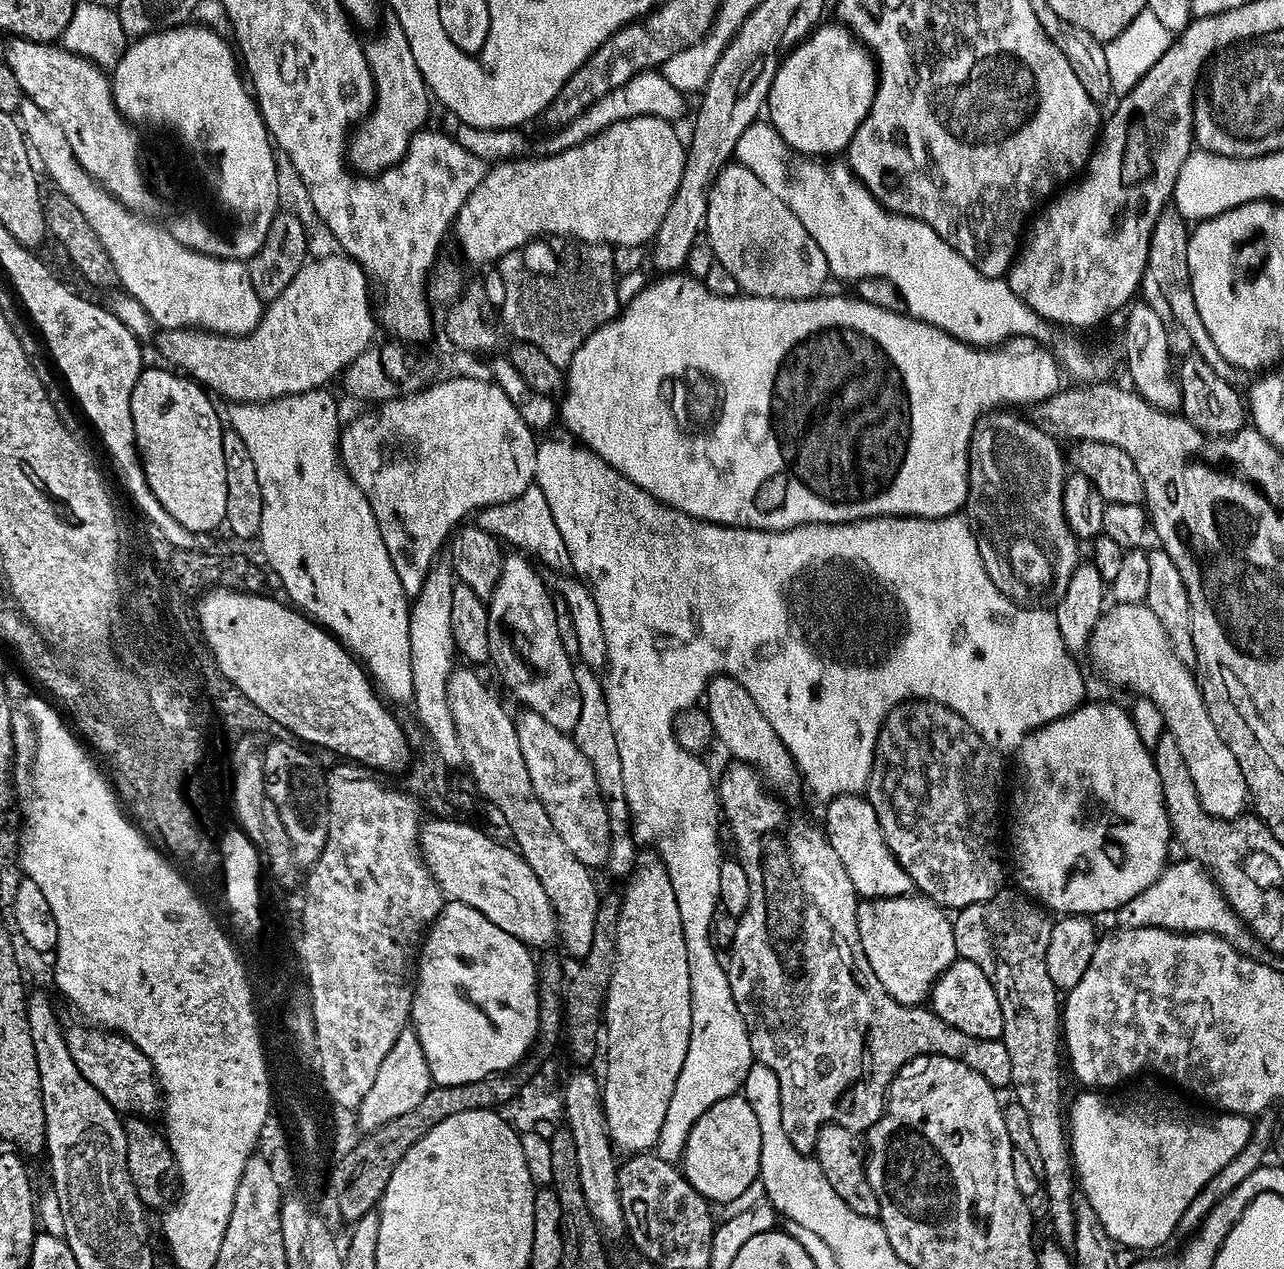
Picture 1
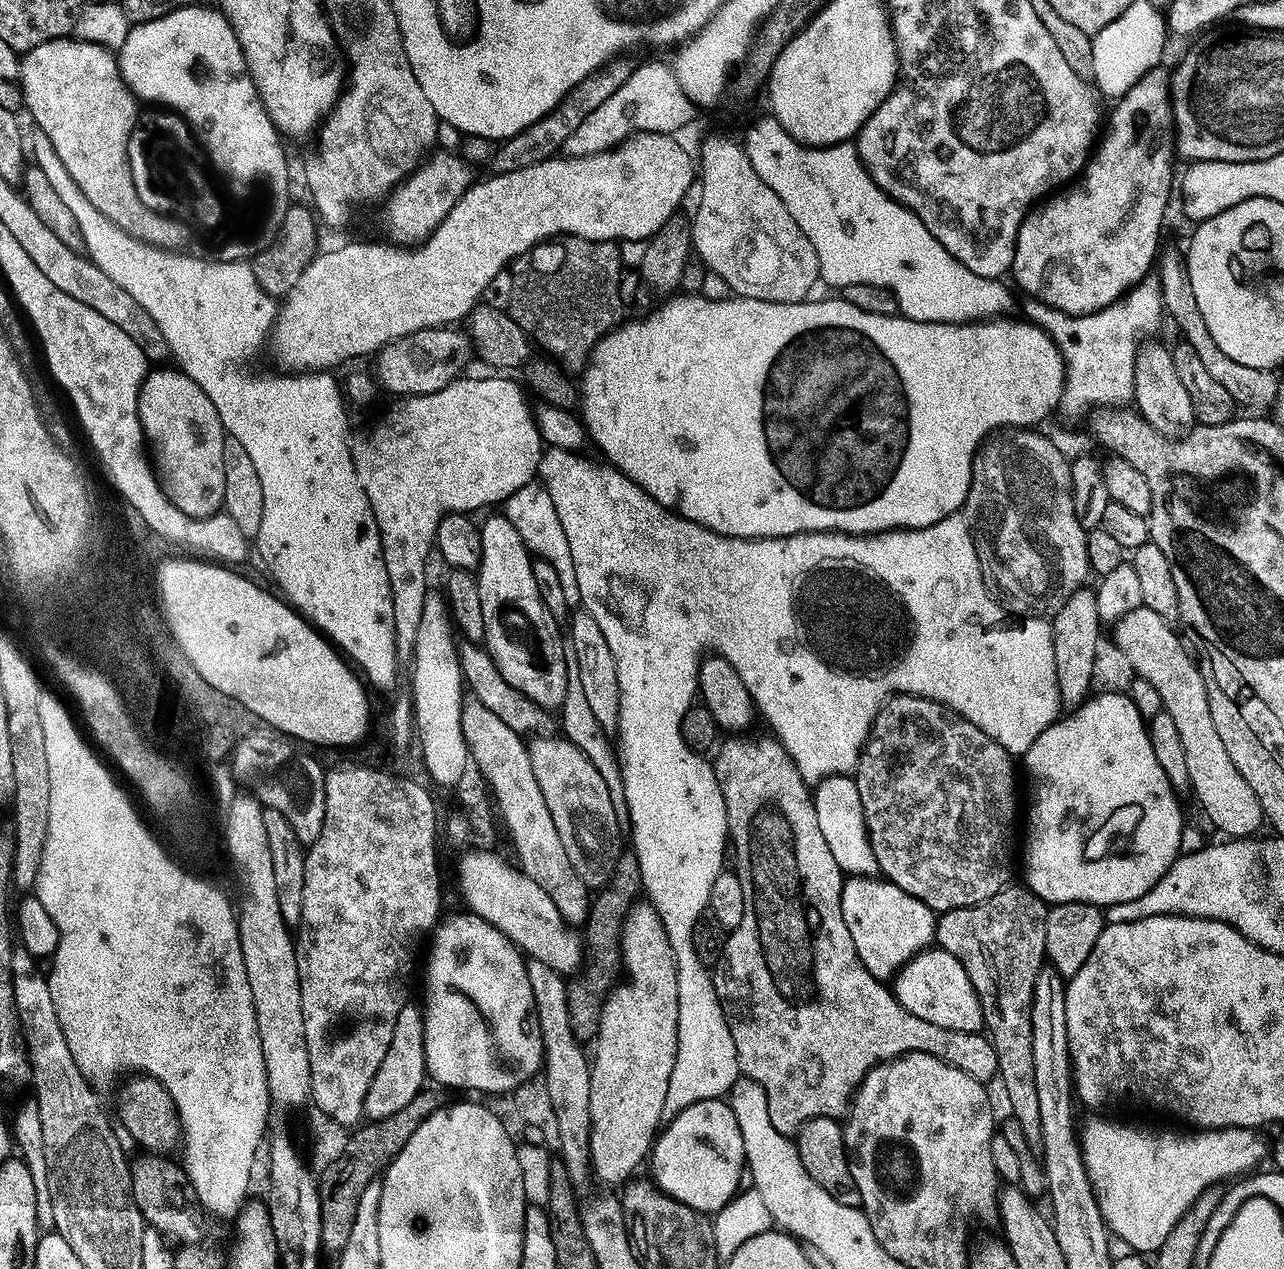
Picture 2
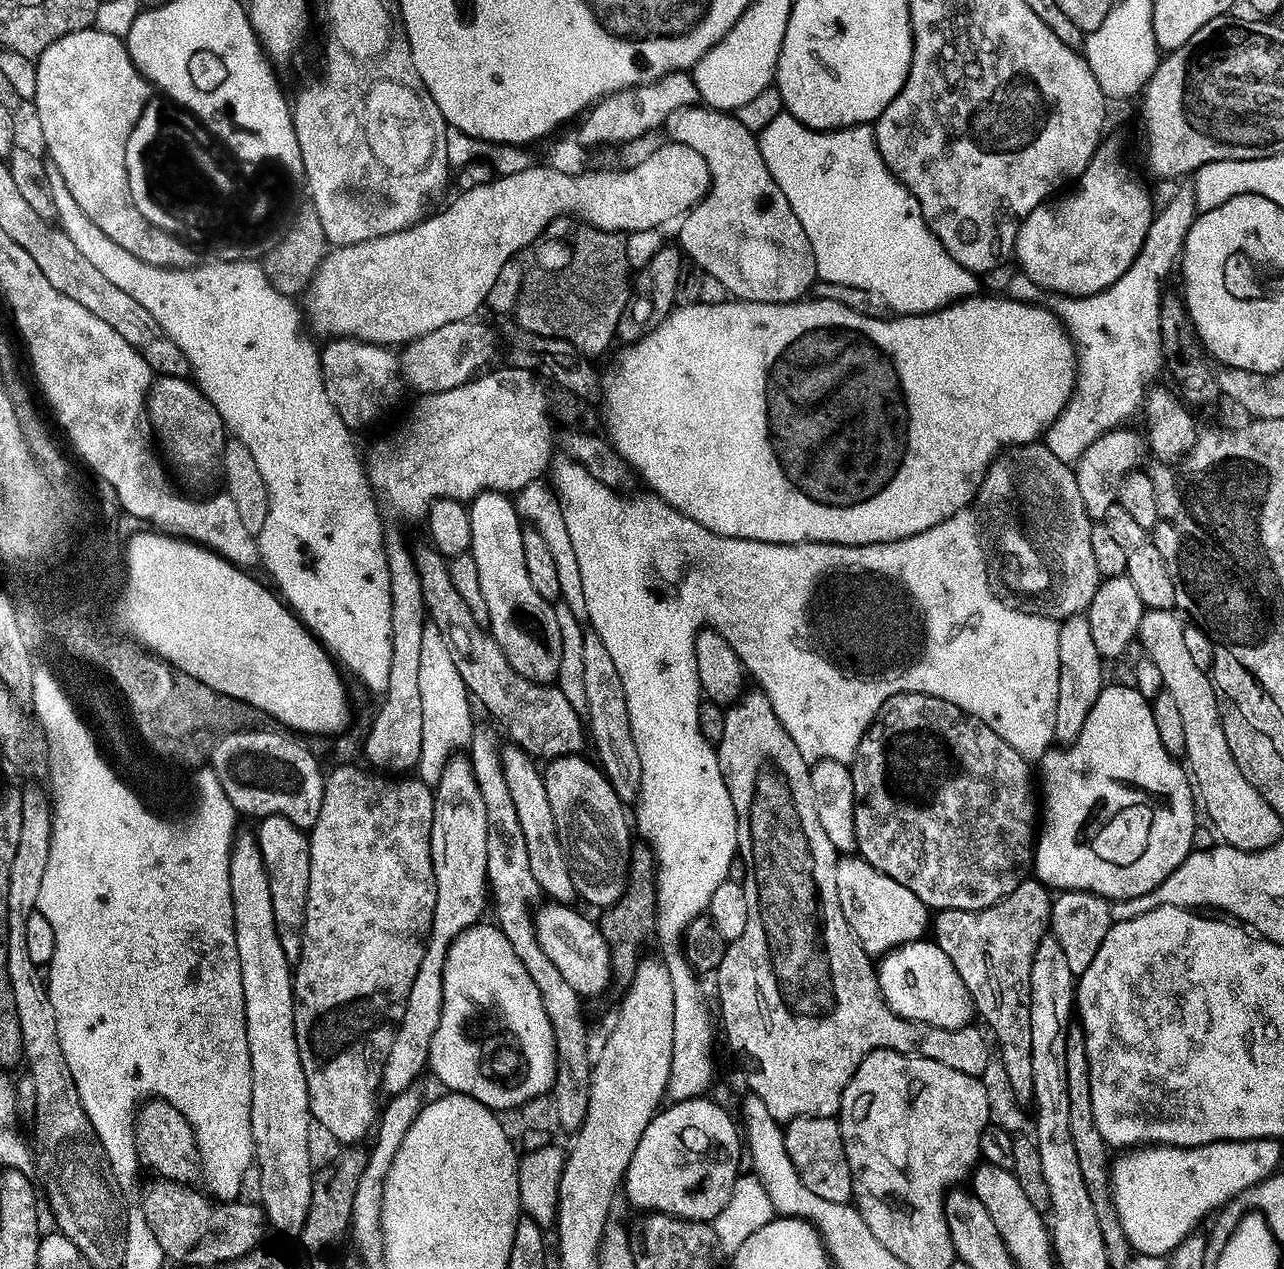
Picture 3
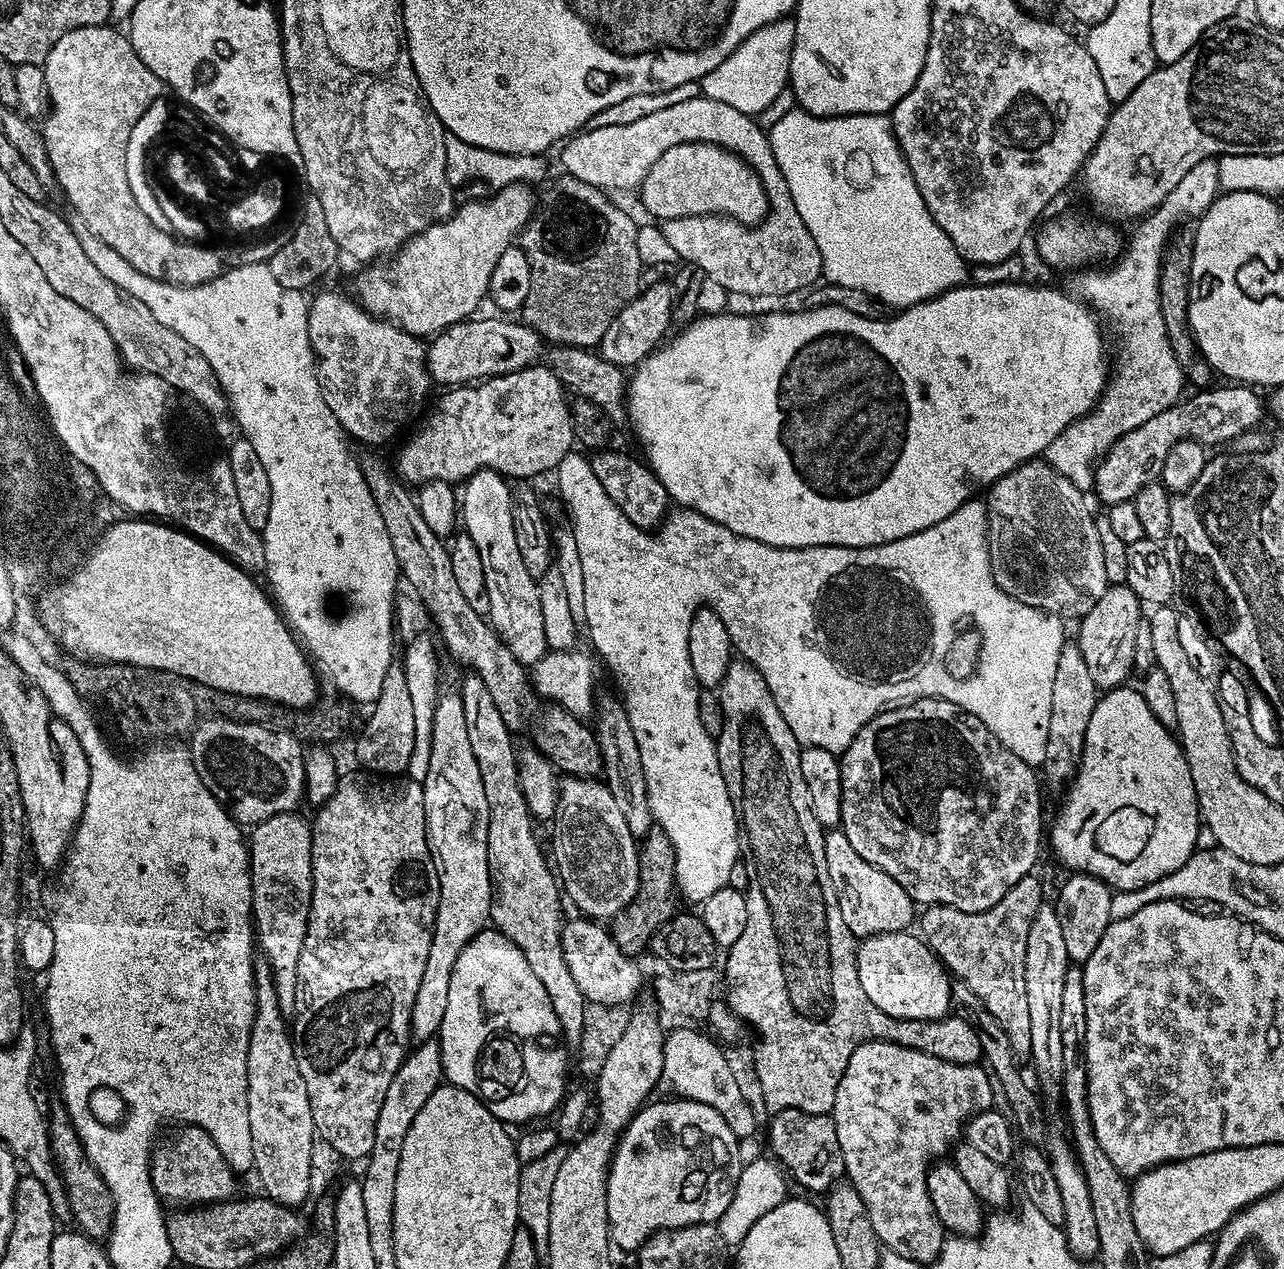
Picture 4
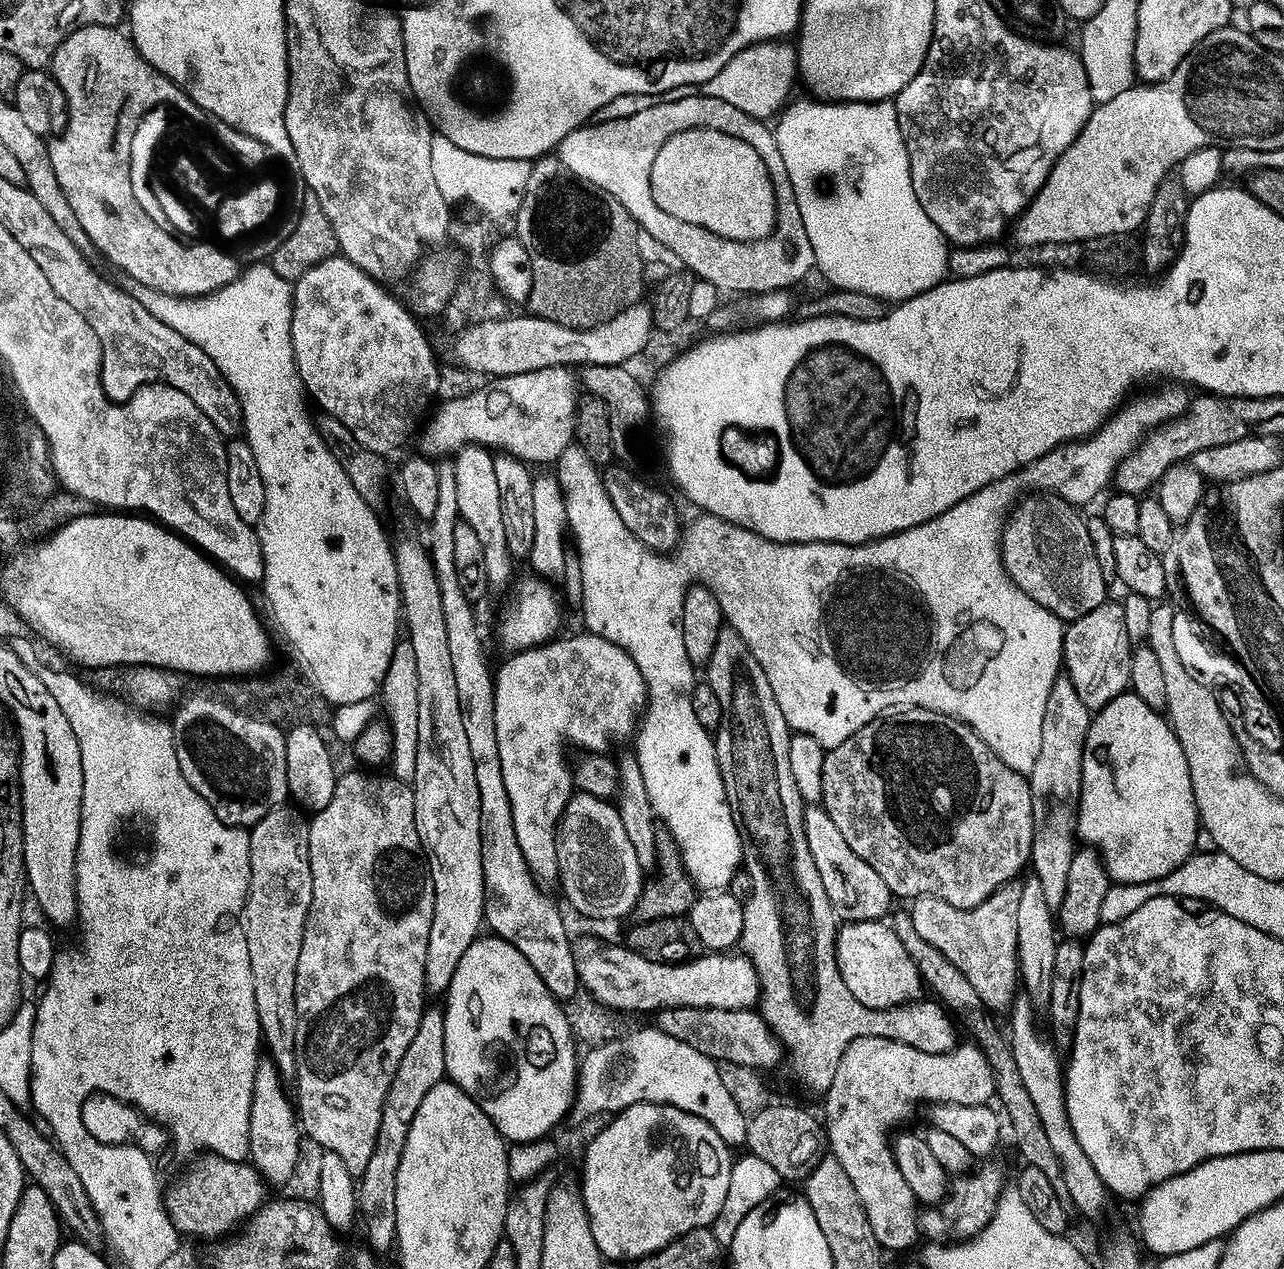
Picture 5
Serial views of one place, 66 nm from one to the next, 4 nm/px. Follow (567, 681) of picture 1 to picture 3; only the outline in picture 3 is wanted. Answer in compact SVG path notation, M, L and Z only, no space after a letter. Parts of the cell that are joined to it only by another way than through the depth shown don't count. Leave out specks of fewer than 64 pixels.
M481 492L467 509L470 553L478 566L478 582L489 610L488 632L518 675L538 685L551 685L560 669L560 635L554 608L534 590L524 557L524 532L516 505L503 492Z

